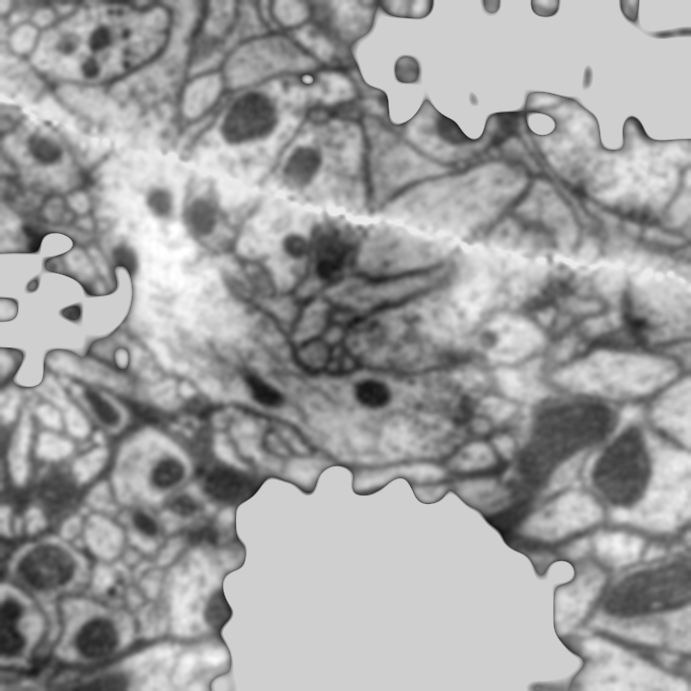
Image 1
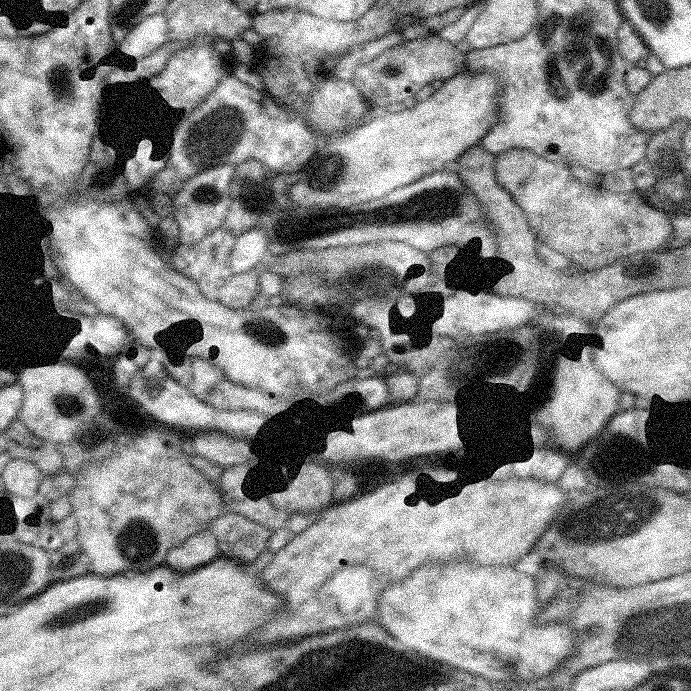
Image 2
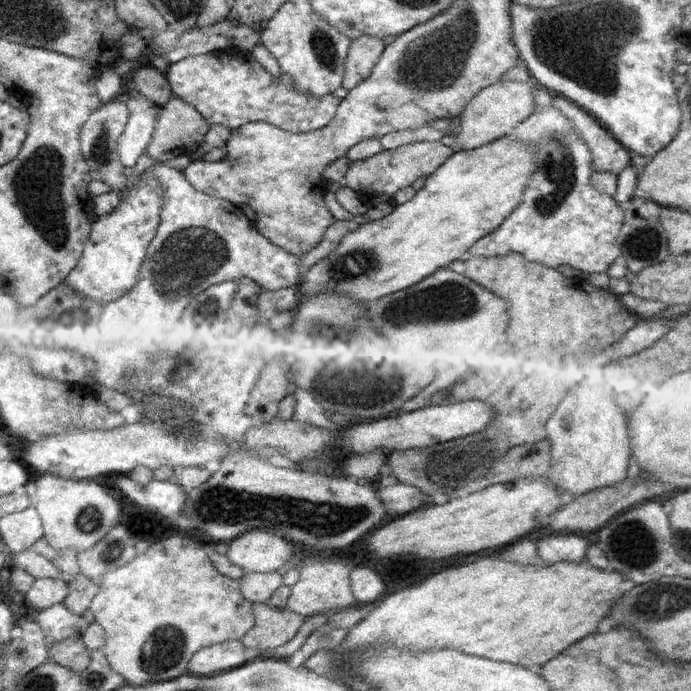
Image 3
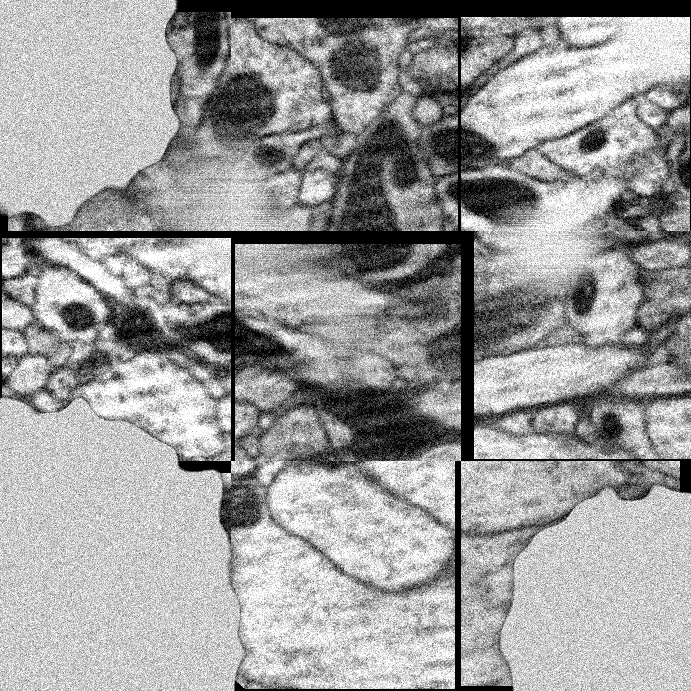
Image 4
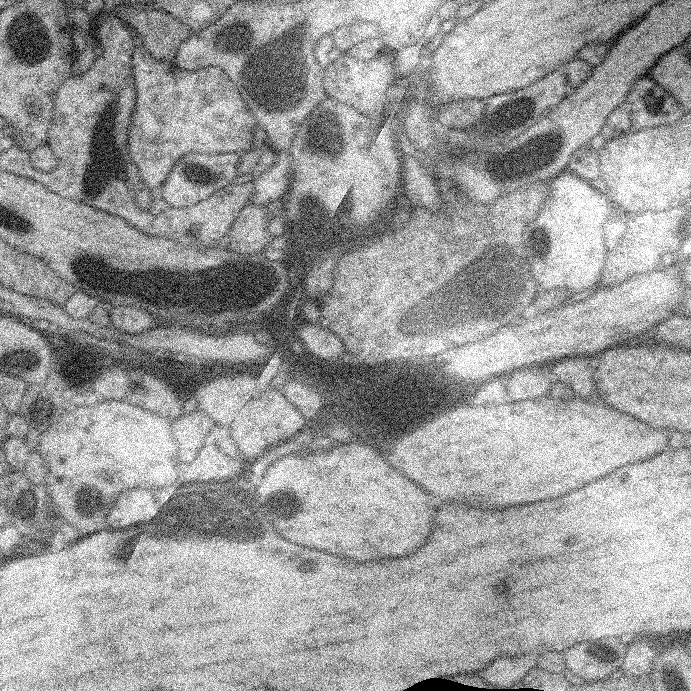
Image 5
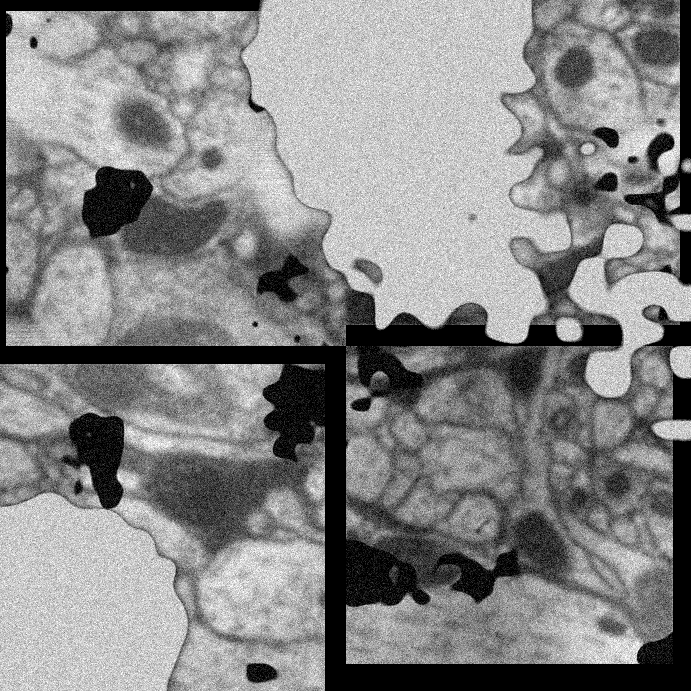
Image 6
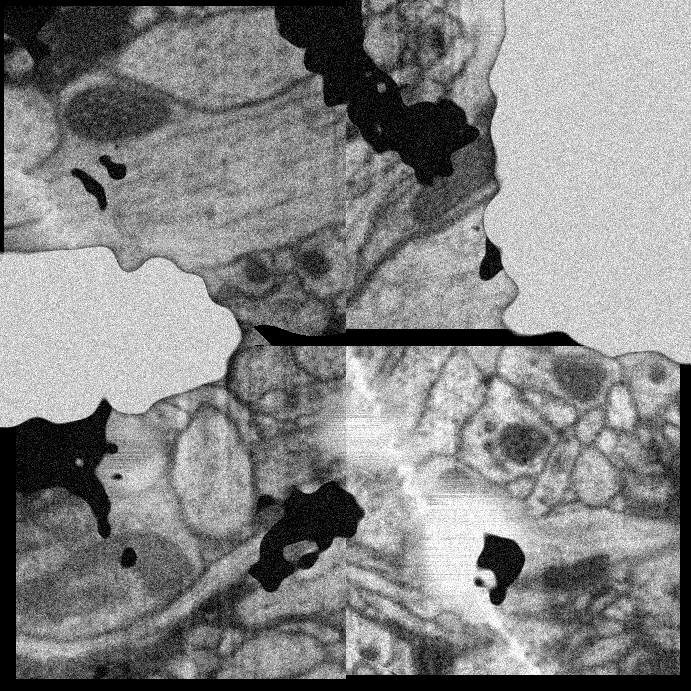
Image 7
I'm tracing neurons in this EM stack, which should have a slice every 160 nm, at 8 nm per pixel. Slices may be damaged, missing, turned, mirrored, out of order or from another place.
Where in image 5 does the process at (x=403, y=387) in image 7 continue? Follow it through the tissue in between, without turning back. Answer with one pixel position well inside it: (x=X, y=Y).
(x=92, y=121)

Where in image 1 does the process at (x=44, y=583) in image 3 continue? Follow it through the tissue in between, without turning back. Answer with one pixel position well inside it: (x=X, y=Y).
(x=106, y=540)

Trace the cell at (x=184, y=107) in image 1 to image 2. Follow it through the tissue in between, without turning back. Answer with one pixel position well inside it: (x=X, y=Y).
(x=152, y=34)

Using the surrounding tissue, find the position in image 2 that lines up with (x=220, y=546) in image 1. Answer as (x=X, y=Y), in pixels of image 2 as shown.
(x=131, y=492)

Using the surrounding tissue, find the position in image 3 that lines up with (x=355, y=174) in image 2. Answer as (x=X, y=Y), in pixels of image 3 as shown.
(x=335, y=282)

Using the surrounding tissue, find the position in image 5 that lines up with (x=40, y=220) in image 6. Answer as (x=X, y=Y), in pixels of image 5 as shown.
(x=604, y=131)

